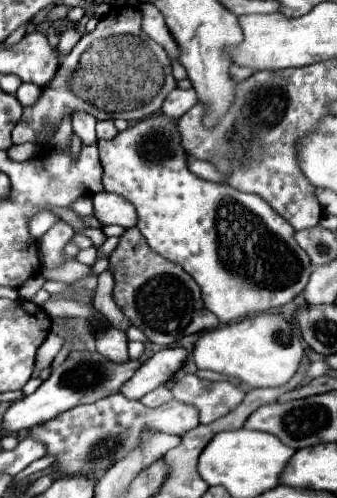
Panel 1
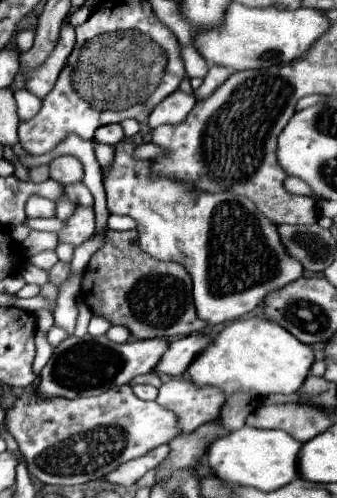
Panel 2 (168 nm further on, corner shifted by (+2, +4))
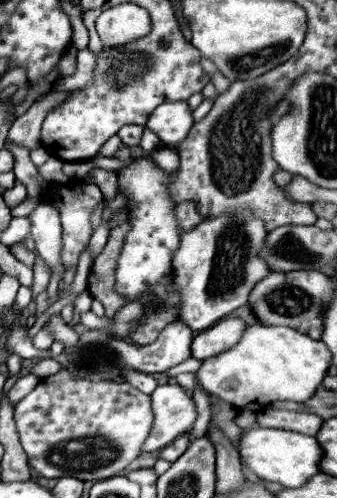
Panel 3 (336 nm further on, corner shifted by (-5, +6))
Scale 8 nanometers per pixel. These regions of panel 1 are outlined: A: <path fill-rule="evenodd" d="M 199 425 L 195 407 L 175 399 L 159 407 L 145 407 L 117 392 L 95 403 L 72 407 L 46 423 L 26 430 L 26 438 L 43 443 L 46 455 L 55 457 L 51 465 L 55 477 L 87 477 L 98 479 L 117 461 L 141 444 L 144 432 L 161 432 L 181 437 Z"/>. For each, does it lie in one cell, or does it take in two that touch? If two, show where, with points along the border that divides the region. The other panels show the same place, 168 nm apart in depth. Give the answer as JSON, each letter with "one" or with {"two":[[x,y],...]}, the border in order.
{"A":"one"}

